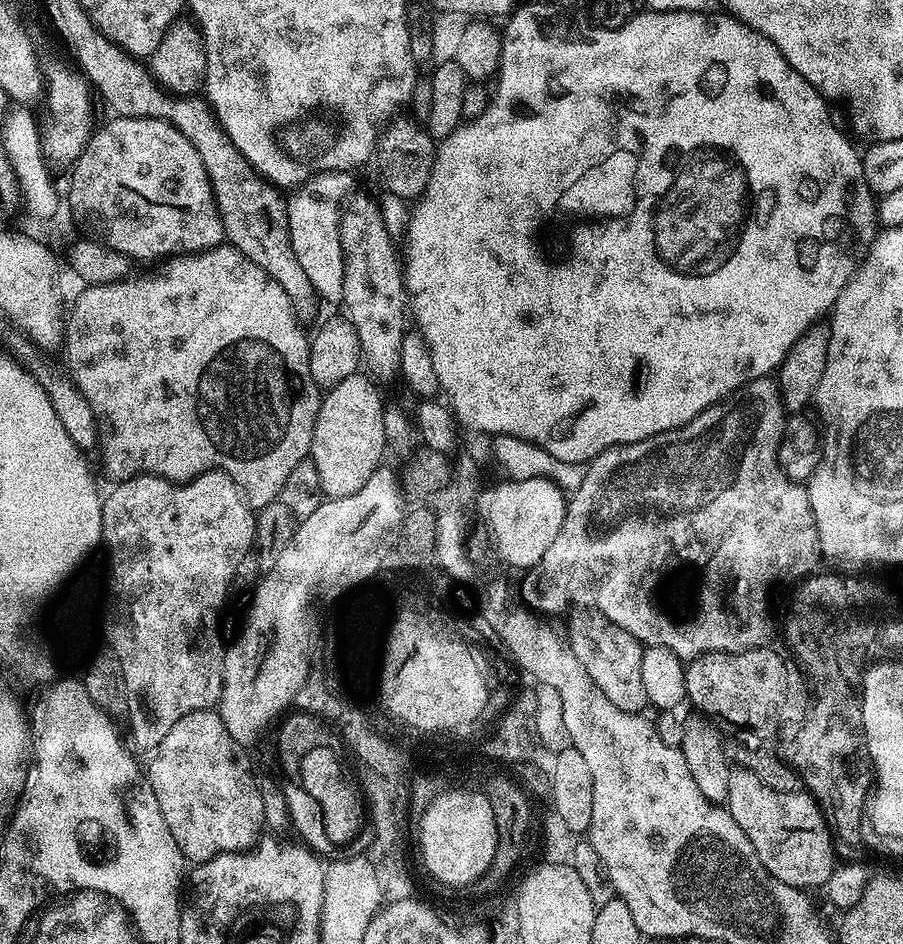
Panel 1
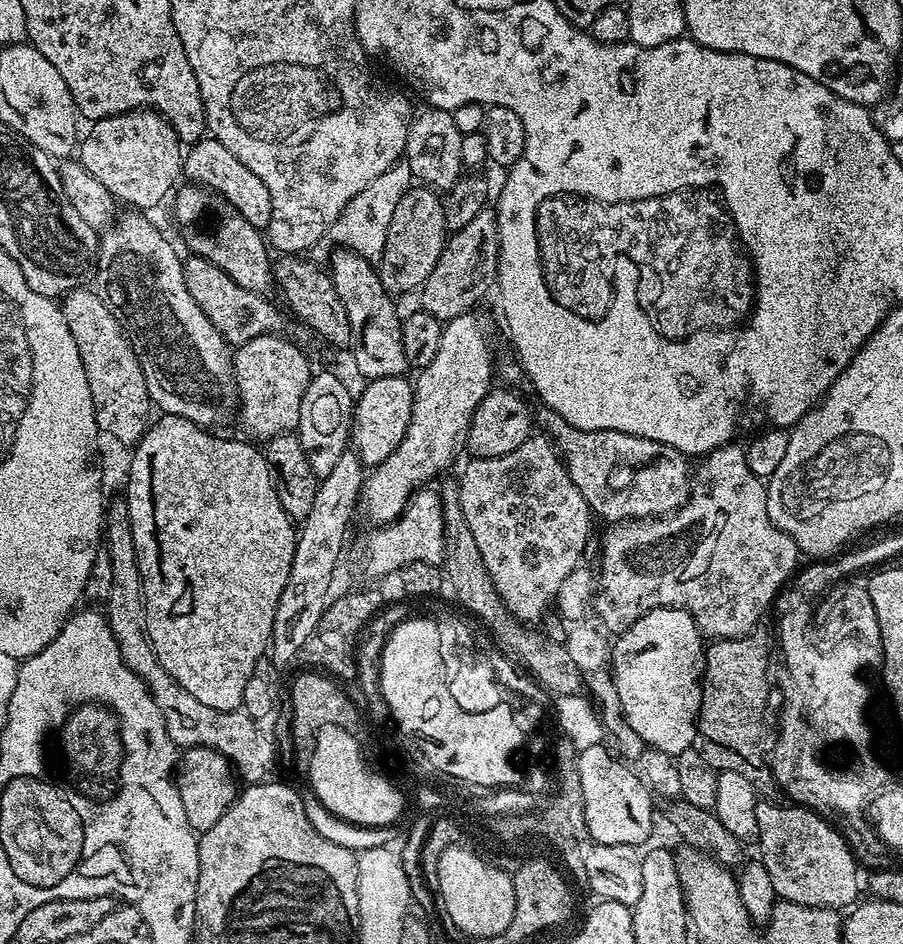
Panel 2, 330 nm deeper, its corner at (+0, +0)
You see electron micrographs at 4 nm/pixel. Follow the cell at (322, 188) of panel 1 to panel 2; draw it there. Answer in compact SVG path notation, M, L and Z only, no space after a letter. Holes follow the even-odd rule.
M397 160L394 166L390 166L390 170L386 170L386 174L378 174L378 178L374 178L374 182L370 182L370 186L366 186L366 190L355 196L346 206L346 210L342 210L340 217L332 223L330 240L332 236L333 242L340 244L336 246L357 252L368 261L379 261L394 206L398 206L398 198L402 198L402 194L406 194L413 184L414 177L407 160Z

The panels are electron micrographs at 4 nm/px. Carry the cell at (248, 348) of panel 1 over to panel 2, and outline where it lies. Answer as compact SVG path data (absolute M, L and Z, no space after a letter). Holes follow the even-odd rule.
M280 334L258 336L239 345L232 352L232 374L238 393L238 416L247 435L269 438L291 433L298 426L298 410L302 410L302 394L312 381L314 368L308 365L304 352Z

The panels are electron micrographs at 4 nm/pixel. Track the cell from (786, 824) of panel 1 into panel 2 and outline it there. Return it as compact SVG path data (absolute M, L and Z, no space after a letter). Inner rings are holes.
M760 802L757 806L757 837L760 842L758 856L763 860L766 870L770 870L770 882L774 882L777 897L815 908L844 910L855 905L860 888L862 892L862 872L845 837L825 817L803 806L786 807L783 803L767 802Z

